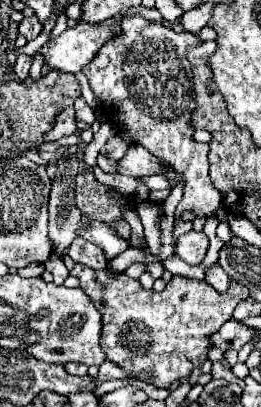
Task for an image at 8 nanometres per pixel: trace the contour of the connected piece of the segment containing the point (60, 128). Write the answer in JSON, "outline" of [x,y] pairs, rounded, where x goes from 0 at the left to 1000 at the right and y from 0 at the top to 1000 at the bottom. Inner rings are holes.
{"outline":[[[264,260],[264,265],[249,265],[249,270],[218,285],[211,310],[203,310],[203,319],[172,334],[172,344],[180,344],[180,349],[203,349],[203,344],[226,344],[226,339],[264,334],[264,329],[287,329],[287,324],[295,324],[295,310],[287,310],[287,270],[280,270],[280,260]]]}

